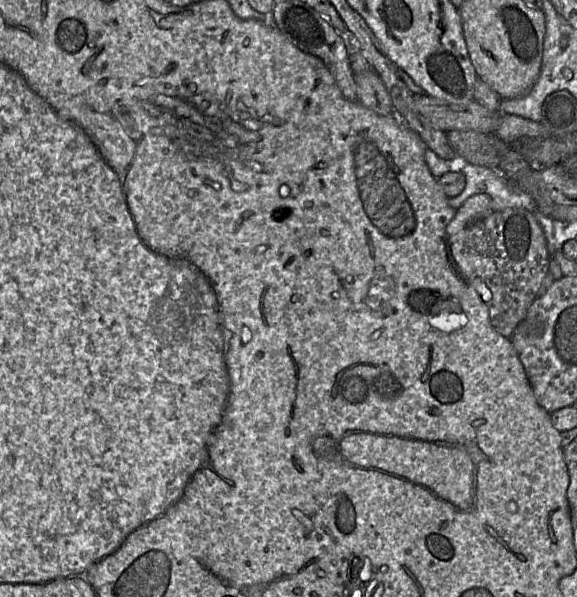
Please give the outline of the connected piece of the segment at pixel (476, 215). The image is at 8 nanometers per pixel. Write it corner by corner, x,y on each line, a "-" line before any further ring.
475,194
469,197
463,205
457,209
454,218
446,227
450,236
456,235
476,220
482,220
492,212
491,198
487,194

